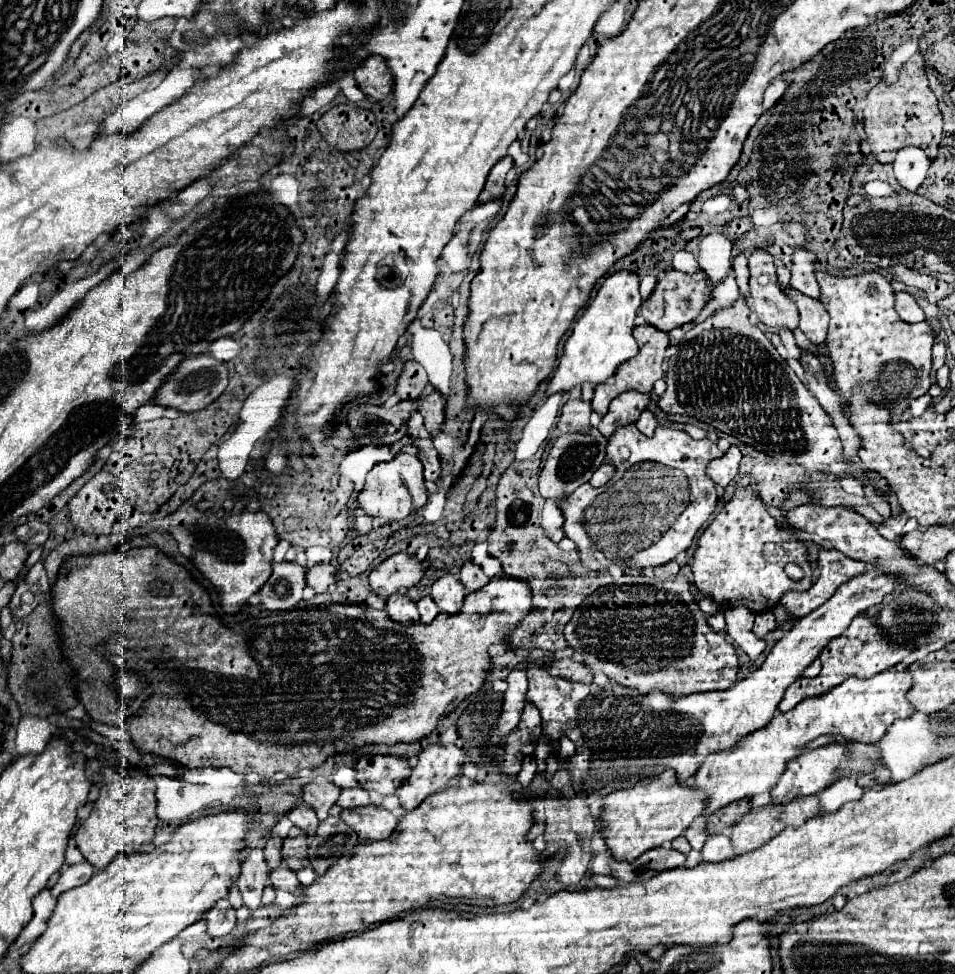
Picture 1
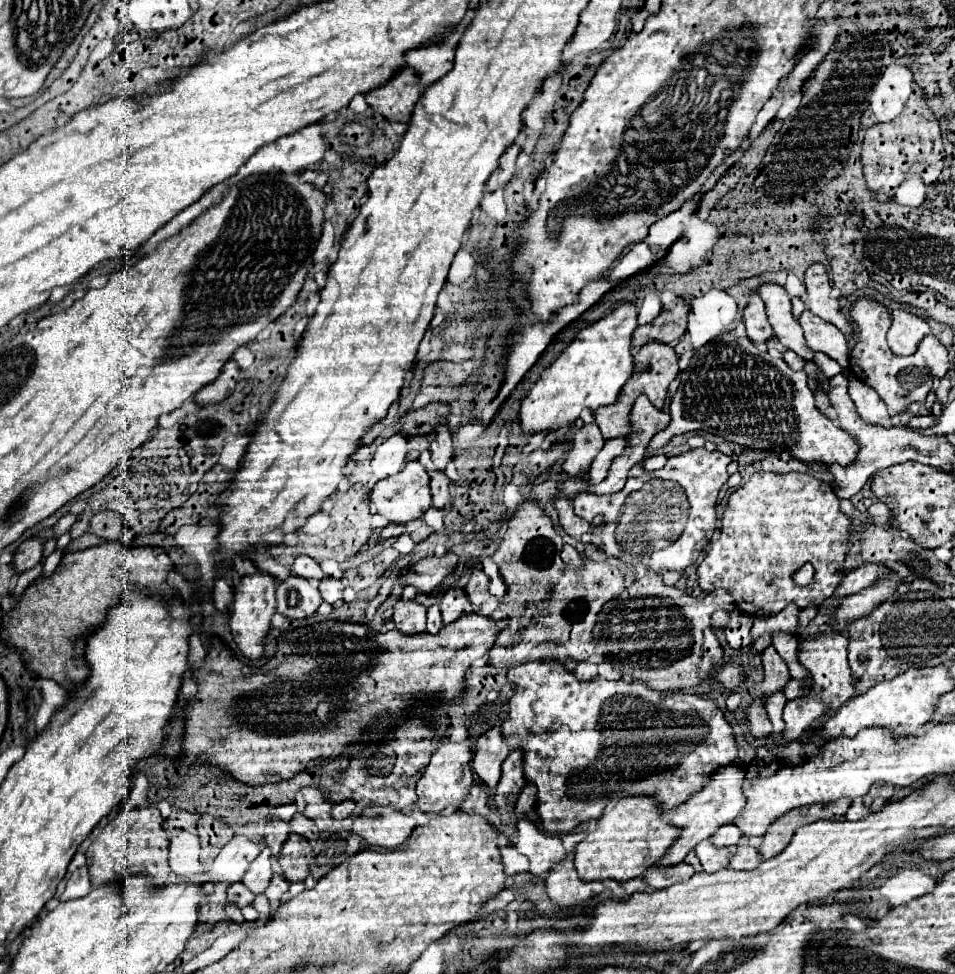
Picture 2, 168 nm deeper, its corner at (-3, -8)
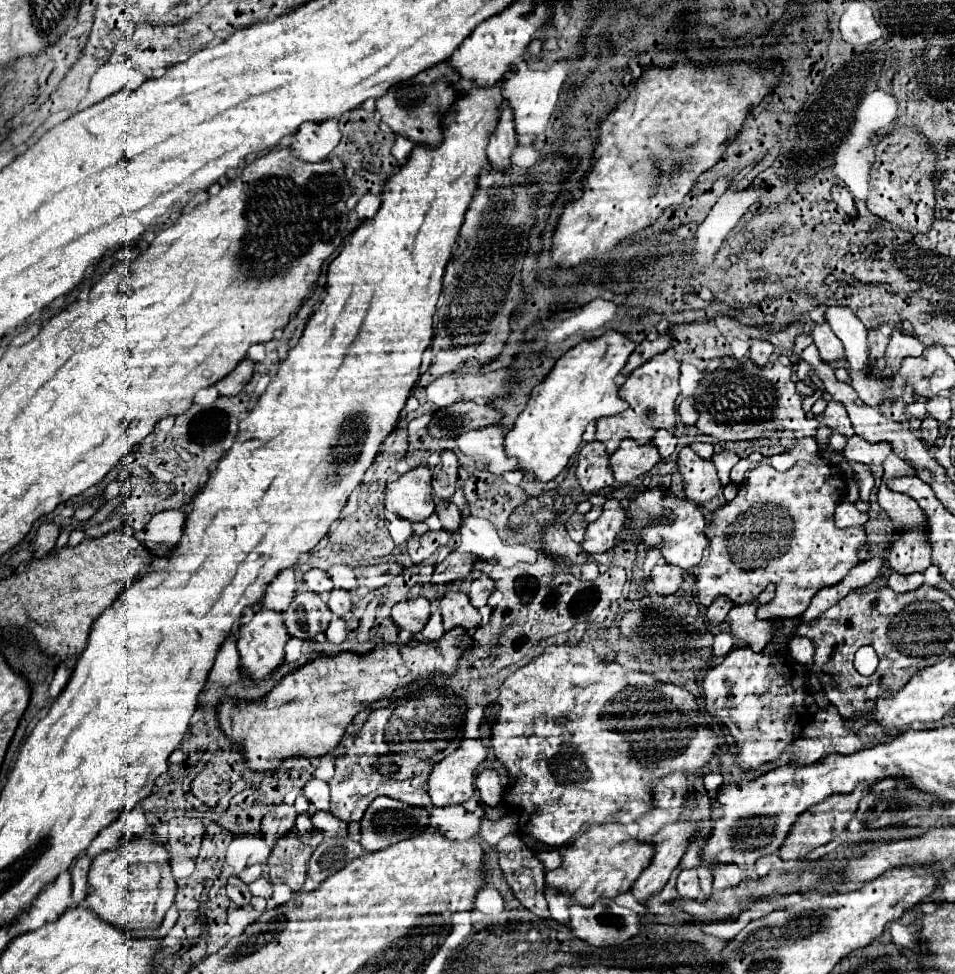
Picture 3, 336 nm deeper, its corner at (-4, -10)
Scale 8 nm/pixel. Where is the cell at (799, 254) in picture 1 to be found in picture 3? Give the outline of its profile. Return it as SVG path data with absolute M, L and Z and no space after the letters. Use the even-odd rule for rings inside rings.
M829 306L825 310L825 320L831 324L833 332L845 346L847 362L853 370L863 370L867 366L867 328L863 322L843 306Z

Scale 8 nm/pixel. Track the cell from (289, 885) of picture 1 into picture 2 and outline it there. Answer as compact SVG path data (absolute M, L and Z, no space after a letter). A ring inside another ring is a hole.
M274 874L268 888L266 888L266 892L264 892L264 896L272 902L272 900L282 900L286 892L288 892L288 882L282 876Z

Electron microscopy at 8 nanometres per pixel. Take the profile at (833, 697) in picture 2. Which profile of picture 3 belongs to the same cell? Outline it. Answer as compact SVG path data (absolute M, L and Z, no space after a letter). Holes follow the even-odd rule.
M793 636L793 640L789 642L789 652L791 658L795 658L795 662L807 666L807 670L813 666L813 654L815 654L815 642L811 642L809 638L799 638Z

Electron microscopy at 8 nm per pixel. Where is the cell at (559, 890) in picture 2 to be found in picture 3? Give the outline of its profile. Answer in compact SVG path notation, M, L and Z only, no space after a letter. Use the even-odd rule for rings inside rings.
M569 896L569 926L573 934L591 946L621 944L639 932L639 912L617 906L611 898L599 898L595 906L579 906Z

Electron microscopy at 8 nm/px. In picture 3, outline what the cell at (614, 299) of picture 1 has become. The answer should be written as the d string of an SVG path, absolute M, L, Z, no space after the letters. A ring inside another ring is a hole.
M607 330L603 336L583 340L565 352L541 384L533 388L525 410L505 436L505 454L519 458L519 468L523 472L533 472L537 480L553 480L581 446L581 436L589 422L619 414L627 408L615 378L621 374L633 350L635 342L627 334Z

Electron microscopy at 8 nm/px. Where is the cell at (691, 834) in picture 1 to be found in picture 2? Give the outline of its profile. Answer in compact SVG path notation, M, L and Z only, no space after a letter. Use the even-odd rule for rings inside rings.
M727 824L721 826L717 832L710 836L709 841L717 848L737 846L741 832L736 825Z

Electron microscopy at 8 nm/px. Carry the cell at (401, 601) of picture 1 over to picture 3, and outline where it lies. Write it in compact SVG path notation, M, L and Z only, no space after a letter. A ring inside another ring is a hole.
M419 596L419 598L409 598L409 600L403 600L403 602L397 602L393 606L393 622L403 628L403 630L409 630L411 634L419 634L423 630L423 626L427 624L429 620L429 600Z

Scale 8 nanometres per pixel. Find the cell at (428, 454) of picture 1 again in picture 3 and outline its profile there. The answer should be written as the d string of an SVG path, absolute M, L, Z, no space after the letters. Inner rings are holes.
M439 500L437 508L435 508L435 514L439 516L443 528L449 530L449 532L455 532L461 526L461 512L453 502L441 502Z

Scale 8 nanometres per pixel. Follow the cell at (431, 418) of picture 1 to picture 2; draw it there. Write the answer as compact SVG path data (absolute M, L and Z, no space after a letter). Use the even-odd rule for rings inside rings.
M442 426L440 430L436 430L438 438L434 442L434 448L430 448L432 452L432 462L434 462L434 468L444 472L446 470L446 464L448 460L454 456L454 446L452 446L452 434L448 430L448 426Z

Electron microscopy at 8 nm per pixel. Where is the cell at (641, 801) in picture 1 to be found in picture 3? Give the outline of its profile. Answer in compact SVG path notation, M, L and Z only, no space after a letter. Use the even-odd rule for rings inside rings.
M609 822L603 826L589 828L565 848L563 864L545 874L547 884L561 892L567 890L583 906L591 906L597 896L615 898L619 892L629 890L631 882L635 882L635 878L639 878L639 874L643 872L643 866L651 862L651 842L625 838L627 834L621 822Z

